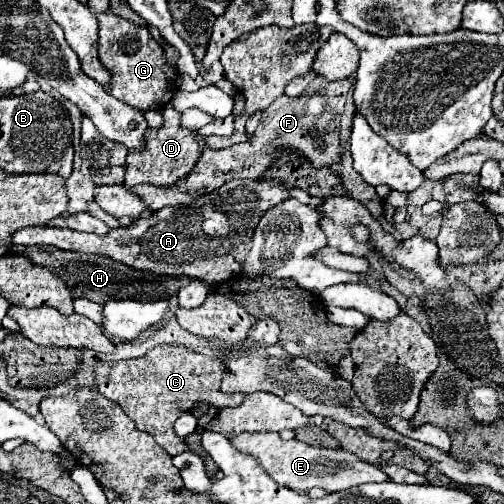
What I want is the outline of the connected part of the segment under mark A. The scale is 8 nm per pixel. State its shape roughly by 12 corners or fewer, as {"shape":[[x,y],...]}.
{"shape":[[283,184],[221,190],[113,228],[19,228],[13,244],[97,252],[217,284],[287,200]]}

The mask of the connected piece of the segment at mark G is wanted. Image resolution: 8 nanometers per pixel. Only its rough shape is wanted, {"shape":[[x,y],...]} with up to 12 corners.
{"shape":[[97,14],[107,92],[147,112],[177,72],[149,28]]}

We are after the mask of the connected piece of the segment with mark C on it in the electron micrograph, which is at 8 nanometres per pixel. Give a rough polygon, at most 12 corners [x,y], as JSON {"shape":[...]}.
{"shape":[[163,344],[95,364],[95,388],[171,456],[173,422],[195,404],[223,410],[225,364]]}

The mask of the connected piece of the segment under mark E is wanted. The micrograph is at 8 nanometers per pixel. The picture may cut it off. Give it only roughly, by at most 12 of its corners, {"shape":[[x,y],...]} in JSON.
{"shape":[[277,432],[227,438],[279,486],[327,492],[387,474],[345,450],[281,440]]}

